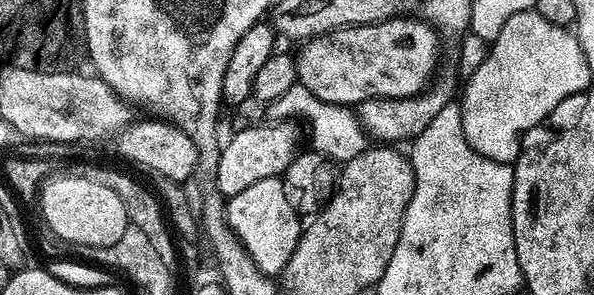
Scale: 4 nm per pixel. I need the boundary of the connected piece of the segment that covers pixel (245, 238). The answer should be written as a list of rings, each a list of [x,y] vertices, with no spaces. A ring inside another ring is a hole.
[[[276,178],[256,181],[256,185],[248,185],[244,193],[229,196],[224,203],[229,228],[259,270],[271,277],[285,272],[304,230],[303,220],[298,220],[298,211],[290,198],[292,195],[286,183]]]

